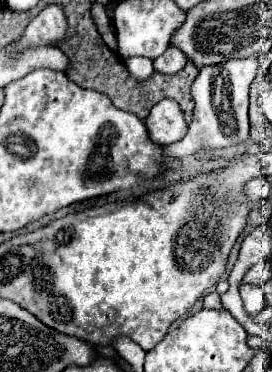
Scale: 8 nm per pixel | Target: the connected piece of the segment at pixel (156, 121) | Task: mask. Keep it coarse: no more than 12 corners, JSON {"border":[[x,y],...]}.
{"border":[[171,98],[151,108],[145,124],[161,146],[187,132],[183,110]]}

